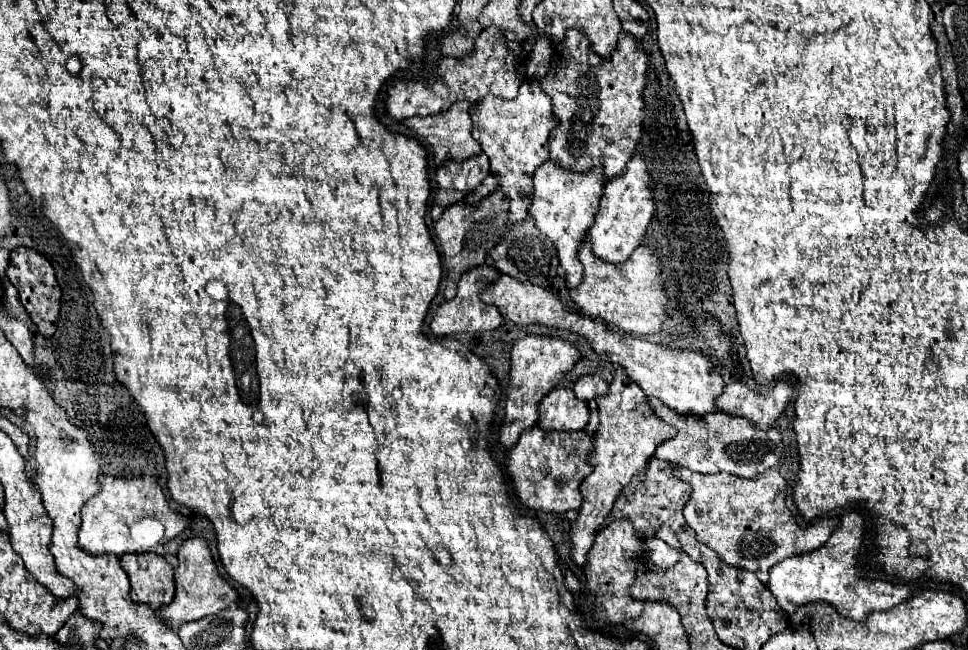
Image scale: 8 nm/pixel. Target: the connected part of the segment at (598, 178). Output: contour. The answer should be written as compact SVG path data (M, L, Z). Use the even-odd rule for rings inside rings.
M548 160L534 172L534 190L530 194L528 214L534 218L538 230L556 244L560 264L566 270L568 288L576 288L582 282L584 268L578 260L578 248L586 236L586 230L594 222L602 190L604 190L604 174L600 170L590 170L586 174L572 174L560 170L554 162Z

